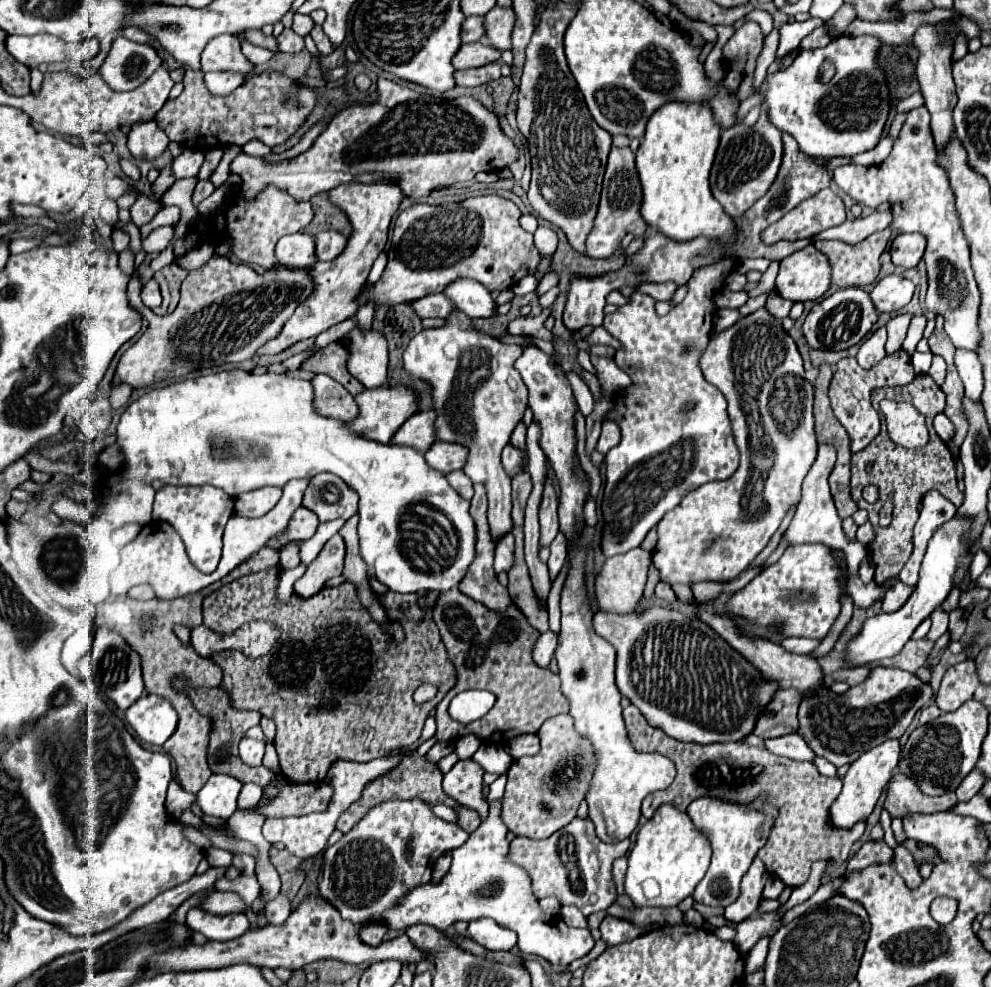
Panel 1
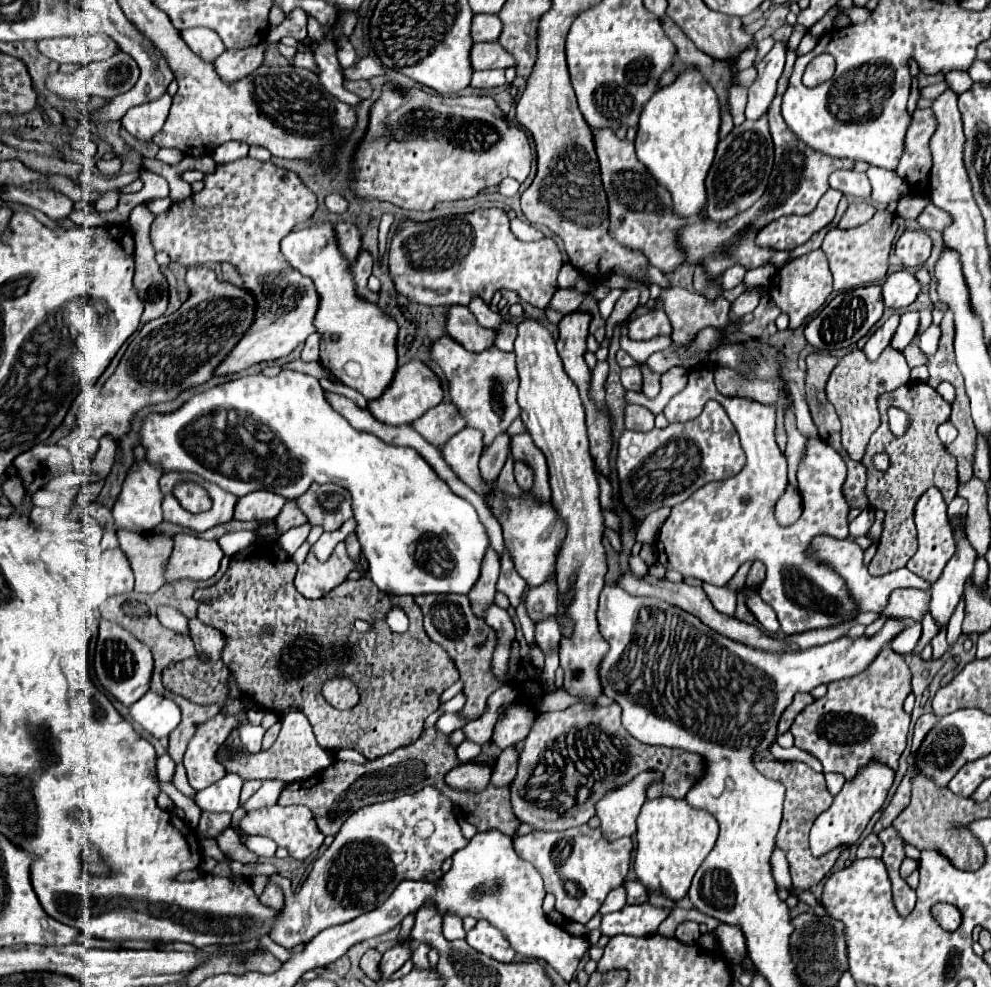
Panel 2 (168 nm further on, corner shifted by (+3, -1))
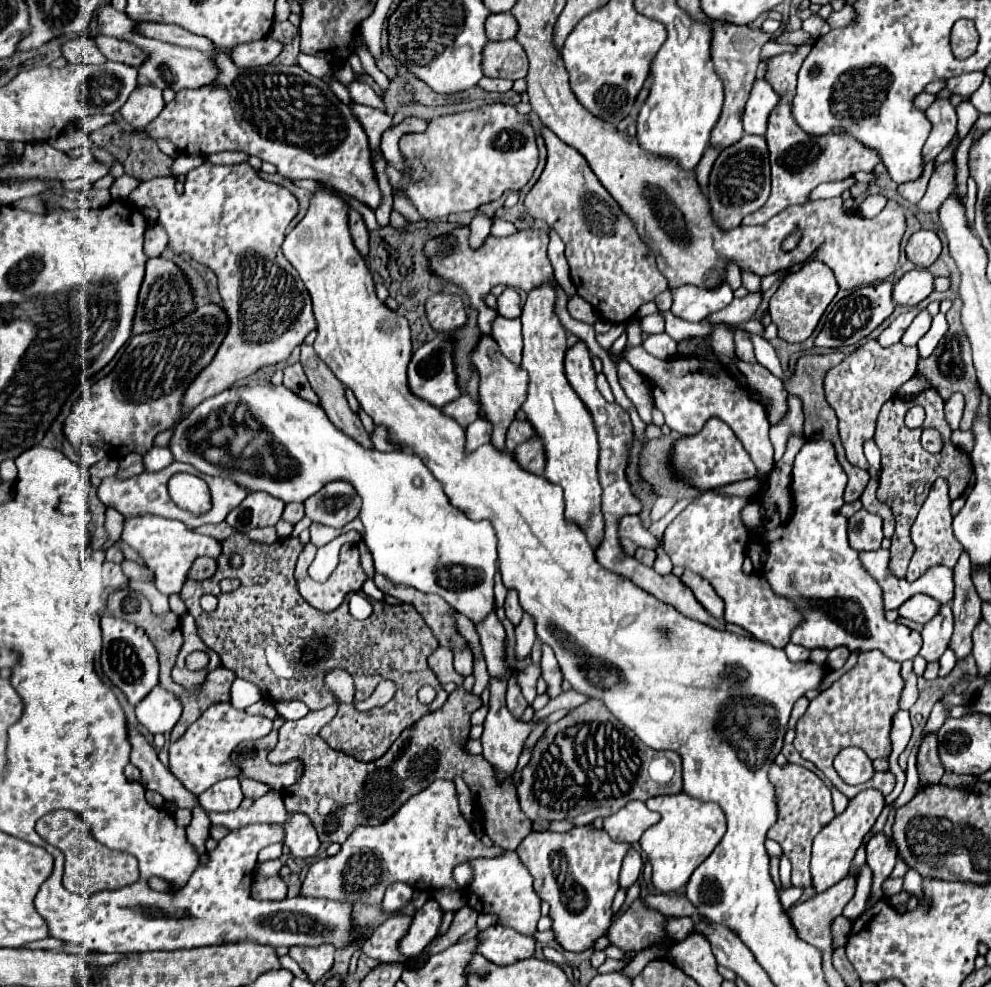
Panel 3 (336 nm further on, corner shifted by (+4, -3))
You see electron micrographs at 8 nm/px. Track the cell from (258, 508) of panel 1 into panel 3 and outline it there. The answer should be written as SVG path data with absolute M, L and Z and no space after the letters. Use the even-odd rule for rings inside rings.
M248 493L248 497L226 517L226 523L236 531L246 533L254 527L268 527L280 521L284 501L268 493Z

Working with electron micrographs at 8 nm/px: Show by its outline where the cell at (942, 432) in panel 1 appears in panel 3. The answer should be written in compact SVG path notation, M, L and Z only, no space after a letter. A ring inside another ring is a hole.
M952 431L952 441L954 445L964 445L968 451L972 451L972 445L974 445L974 437L970 431Z

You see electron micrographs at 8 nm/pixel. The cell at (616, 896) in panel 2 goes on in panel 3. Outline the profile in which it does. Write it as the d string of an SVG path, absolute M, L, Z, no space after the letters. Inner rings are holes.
M630 851L624 859L624 865L622 865L622 873L620 873L620 887L622 889L630 889L638 875L640 875L640 869L642 869L642 859L640 859L640 853L638 851Z

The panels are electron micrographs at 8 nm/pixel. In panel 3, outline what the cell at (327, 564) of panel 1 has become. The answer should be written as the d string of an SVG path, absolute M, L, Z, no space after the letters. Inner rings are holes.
M308 543L304 547L304 551L300 553L300 557L298 557L298 565L296 565L296 573L294 573L294 577L298 581L298 591L304 597L304 601L308 601L312 607L316 607L320 611L332 611L332 609L336 609L342 603L342 599L346 597L346 593L358 591L362 587L362 583L366 581L366 573L360 567L360 553L358 553L356 545L344 545L340 549L340 563L334 569L334 573L328 577L326 583L316 583L308 575L308 561L314 559L314 555L316 555L316 545Z

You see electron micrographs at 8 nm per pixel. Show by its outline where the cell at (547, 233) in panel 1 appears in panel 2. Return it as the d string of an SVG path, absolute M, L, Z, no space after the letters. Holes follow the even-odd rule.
M513 219L513 221L511 221L511 231L513 231L521 241L537 241L537 239L543 237L541 231L537 231L533 225L523 223L523 221L519 221L519 219Z

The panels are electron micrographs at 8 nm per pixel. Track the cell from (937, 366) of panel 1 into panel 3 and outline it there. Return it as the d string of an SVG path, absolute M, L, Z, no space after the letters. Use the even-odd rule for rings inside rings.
M952 393L950 399L946 399L946 421L952 429L958 429L958 423L962 419L962 411L964 411L964 397L962 393Z

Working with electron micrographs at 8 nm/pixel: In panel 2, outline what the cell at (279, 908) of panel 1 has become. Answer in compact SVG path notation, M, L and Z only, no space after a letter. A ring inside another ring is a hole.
M267 881L267 885L265 885L259 901L261 901L263 905L273 907L273 909L281 909L281 907L283 907L283 891L279 889L279 885Z

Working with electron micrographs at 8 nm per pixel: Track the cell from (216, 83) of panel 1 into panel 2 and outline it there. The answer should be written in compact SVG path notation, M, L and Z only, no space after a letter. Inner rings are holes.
M259 43L255 47L245 49L225 49L223 55L215 61L215 69L221 75L221 79L233 83L261 67L263 57L267 51L267 43Z

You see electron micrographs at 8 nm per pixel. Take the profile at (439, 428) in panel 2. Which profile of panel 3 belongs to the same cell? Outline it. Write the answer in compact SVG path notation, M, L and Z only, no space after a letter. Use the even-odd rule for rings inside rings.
M460 395L458 399L444 405L442 413L446 417L452 417L454 421L458 421L458 425L462 425L462 429L466 429L470 423L478 419L478 405L468 395Z

